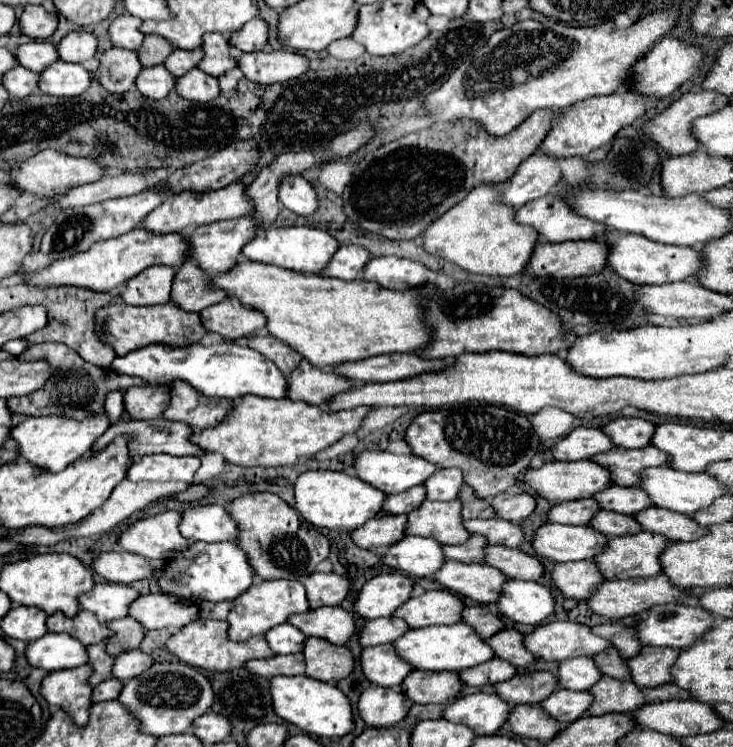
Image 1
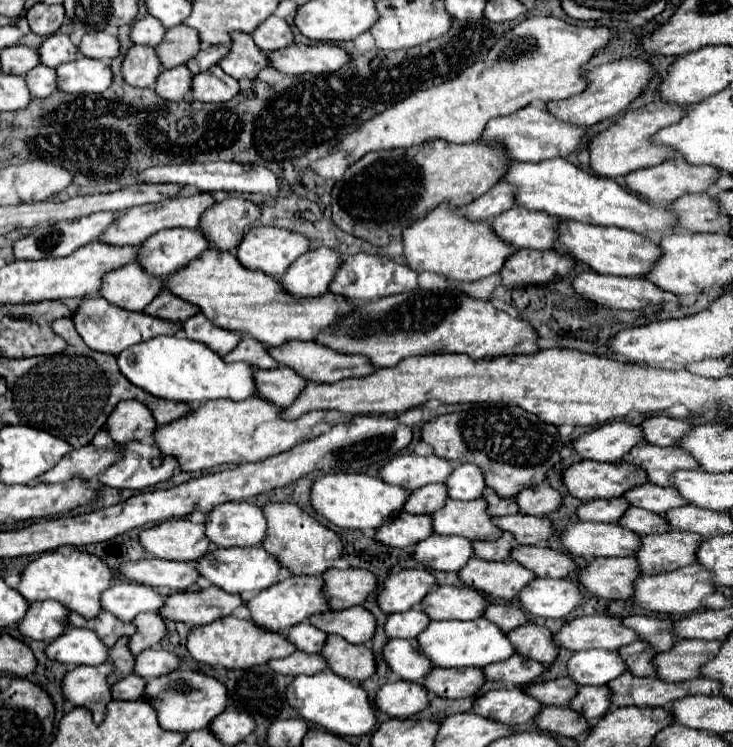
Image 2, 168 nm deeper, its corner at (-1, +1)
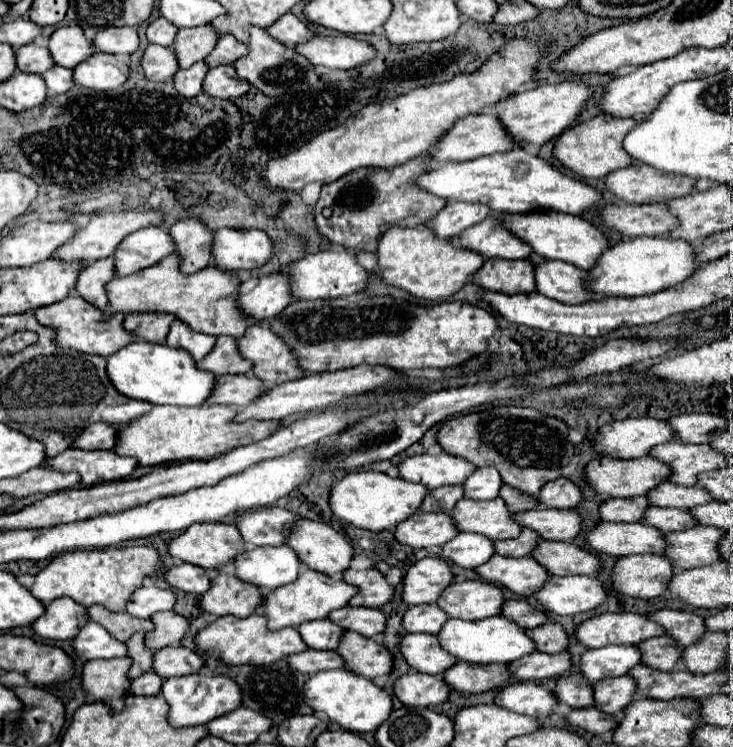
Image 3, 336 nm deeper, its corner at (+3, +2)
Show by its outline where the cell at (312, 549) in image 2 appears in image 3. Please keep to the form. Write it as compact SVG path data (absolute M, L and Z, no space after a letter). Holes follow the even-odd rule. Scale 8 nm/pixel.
M296 519L284 543L296 549L296 555L308 569L330 577L346 571L354 553L352 545L330 525L310 519Z

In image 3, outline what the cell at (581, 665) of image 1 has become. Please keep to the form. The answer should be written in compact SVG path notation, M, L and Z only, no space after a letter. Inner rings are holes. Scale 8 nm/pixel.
M608 645L600 649L588 649L580 657L580 673L588 683L596 683L604 677L626 675L640 663L640 651L634 645Z

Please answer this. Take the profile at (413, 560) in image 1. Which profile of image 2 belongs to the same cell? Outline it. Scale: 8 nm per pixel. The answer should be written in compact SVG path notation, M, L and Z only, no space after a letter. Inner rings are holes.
M430 536L416 544L414 558L428 570L458 572L474 556L472 540L464 536Z

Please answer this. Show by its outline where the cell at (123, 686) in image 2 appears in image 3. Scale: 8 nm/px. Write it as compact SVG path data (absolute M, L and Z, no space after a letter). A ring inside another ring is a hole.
M148 671L148 673L132 679L130 695L156 695L160 691L160 687L162 687L162 679L156 673Z

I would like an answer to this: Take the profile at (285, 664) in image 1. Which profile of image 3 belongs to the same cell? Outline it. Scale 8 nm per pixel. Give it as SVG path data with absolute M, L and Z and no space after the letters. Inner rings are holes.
M306 649L302 653L294 653L286 657L288 663L292 663L294 671L312 675L318 671L326 671L326 669L340 669L342 657L336 651L316 651L316 649Z

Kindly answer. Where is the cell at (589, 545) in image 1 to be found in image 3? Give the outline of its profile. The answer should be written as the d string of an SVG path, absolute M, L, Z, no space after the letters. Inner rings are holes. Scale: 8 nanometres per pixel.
M602 521L586 535L586 543L594 553L606 553L614 557L636 553L662 553L662 531L648 527L646 523L610 523Z

